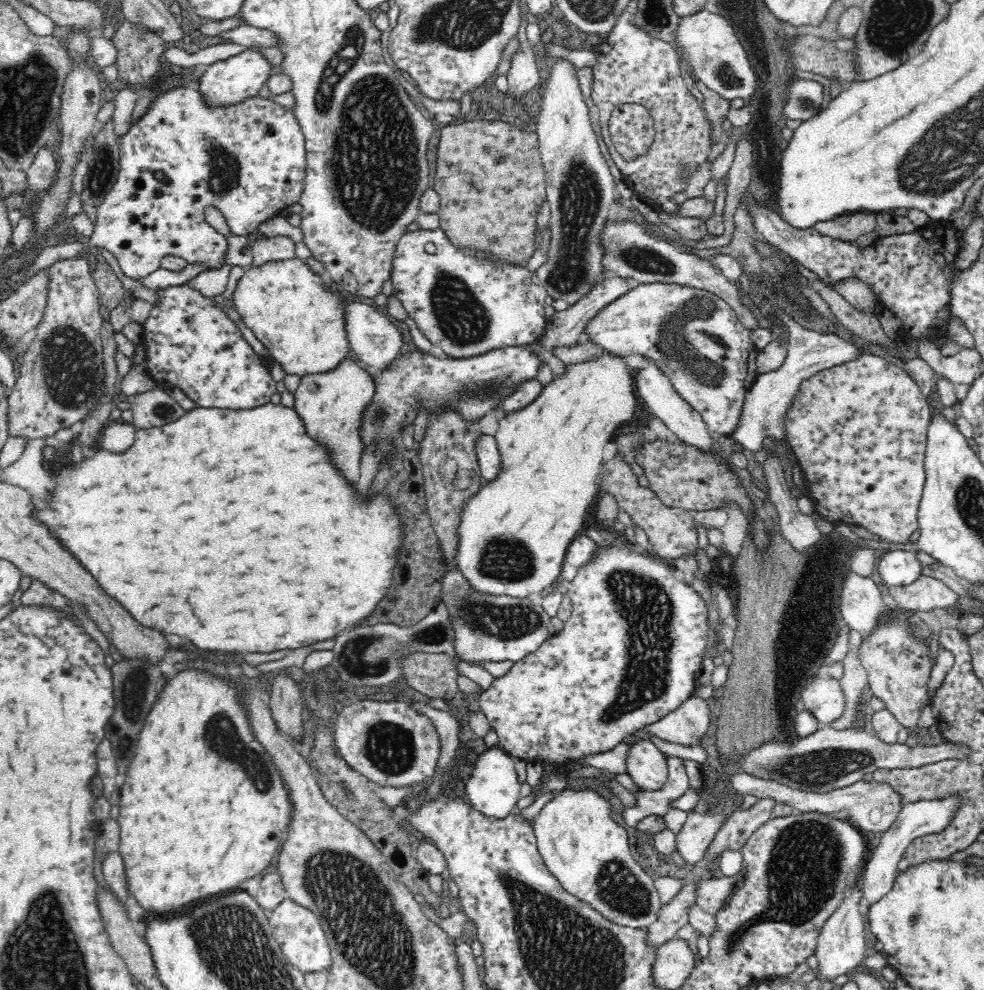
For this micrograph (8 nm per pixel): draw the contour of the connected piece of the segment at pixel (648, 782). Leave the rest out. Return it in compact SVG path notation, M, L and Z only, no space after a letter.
M649 739L630 746L627 768L627 774L642 792L662 791L668 783L667 757Z

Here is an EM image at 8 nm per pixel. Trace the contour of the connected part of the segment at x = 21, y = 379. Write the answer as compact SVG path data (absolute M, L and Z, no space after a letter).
M76 255L54 262L50 266L50 289L44 319L38 324L38 333L32 340L28 355L17 364L14 390L7 396L8 436L11 438L42 438L53 440L53 434L71 428L76 422L84 423L106 400L106 371L102 344L98 288L91 278L88 259Z

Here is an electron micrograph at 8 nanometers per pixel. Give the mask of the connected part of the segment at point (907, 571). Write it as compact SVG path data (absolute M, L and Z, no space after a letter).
M904 546L887 548L876 566L878 576L888 586L902 586L914 582L916 577L922 575L922 568L916 553L904 550Z

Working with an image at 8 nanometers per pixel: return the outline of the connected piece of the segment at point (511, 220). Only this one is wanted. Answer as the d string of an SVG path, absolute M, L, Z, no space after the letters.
M474 116L466 123L442 128L436 164L433 188L441 198L439 226L452 243L482 249L500 257L502 261L526 266L535 245L533 230L536 210L547 200L545 172L537 150L535 131L523 130L502 120L492 121Z

